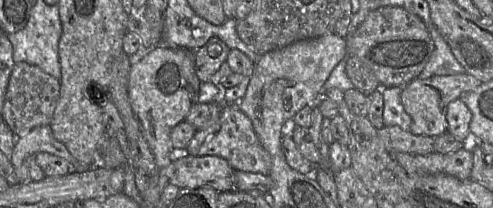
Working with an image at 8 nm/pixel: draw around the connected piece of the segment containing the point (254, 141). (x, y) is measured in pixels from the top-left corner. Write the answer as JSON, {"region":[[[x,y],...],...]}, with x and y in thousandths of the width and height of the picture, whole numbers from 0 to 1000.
{"region":[[[485,495],[458,505],[444,567],[446,620],[406,707],[400,750],[438,750],[454,764],[475,822],[544,841],[552,798],[548,740],[533,712],[511,587],[485,519]]]}

